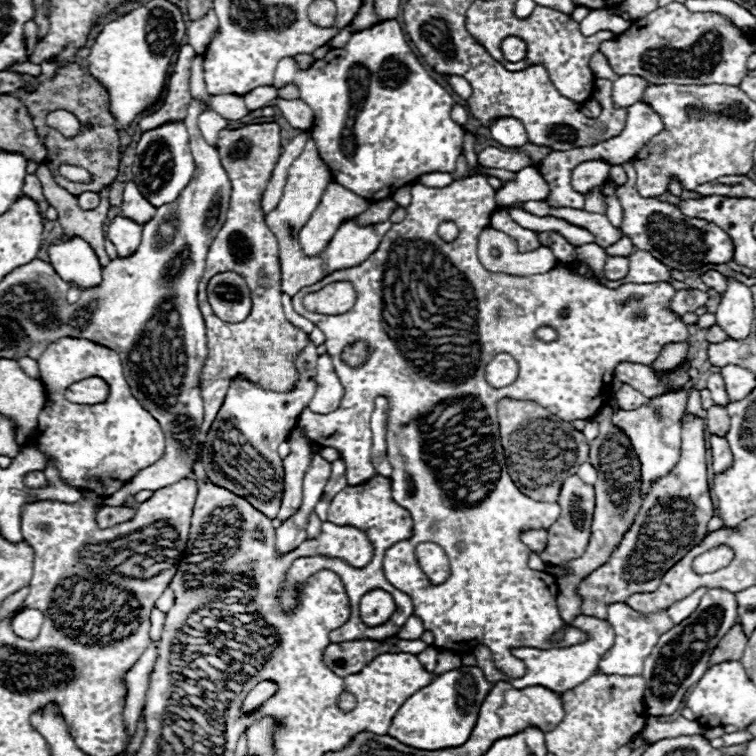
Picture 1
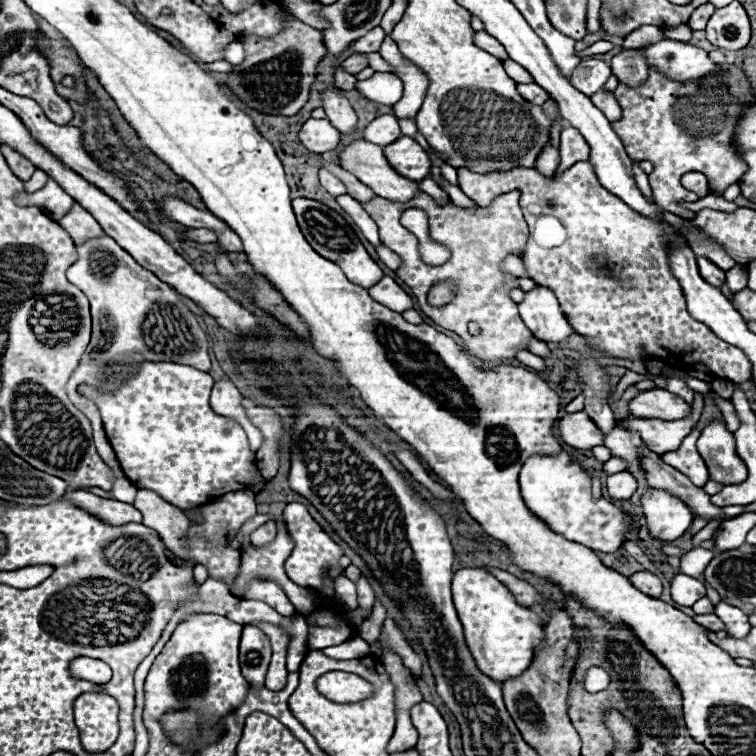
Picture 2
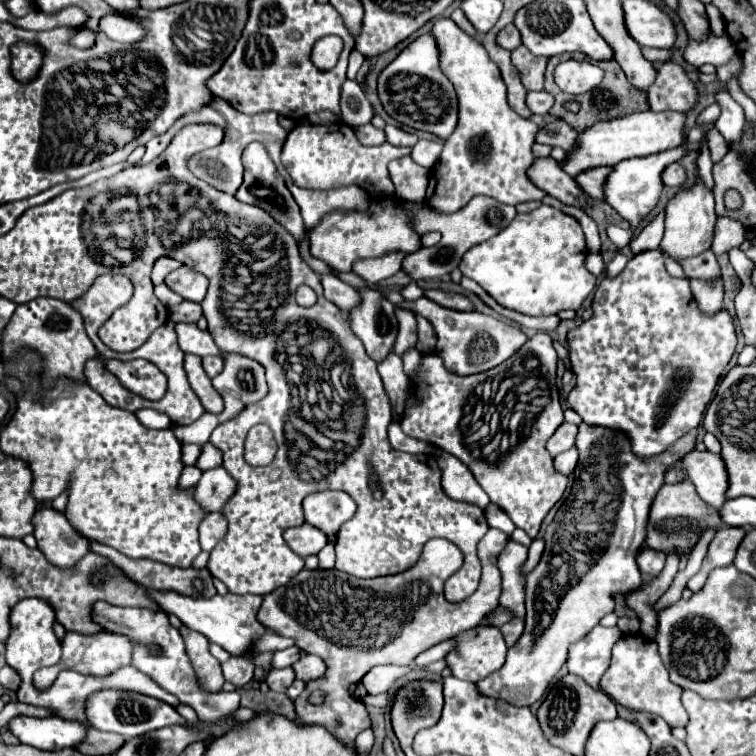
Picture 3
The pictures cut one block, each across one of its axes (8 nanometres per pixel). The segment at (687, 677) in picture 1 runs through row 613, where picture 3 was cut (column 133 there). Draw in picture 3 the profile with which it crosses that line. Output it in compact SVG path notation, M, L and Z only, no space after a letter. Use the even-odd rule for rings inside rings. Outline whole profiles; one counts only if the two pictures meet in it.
M116 690L96 692L88 700L86 716L88 716L90 726L94 726L96 730L114 732L114 734L120 734L124 738L142 736L146 732L152 732L152 730L158 730L158 728L166 728L166 726L174 726L174 724L193 728L190 722L186 722L184 718L180 718L180 714L170 704L160 702L156 698L150 698L150 696L134 694L134 692L116 692Z

